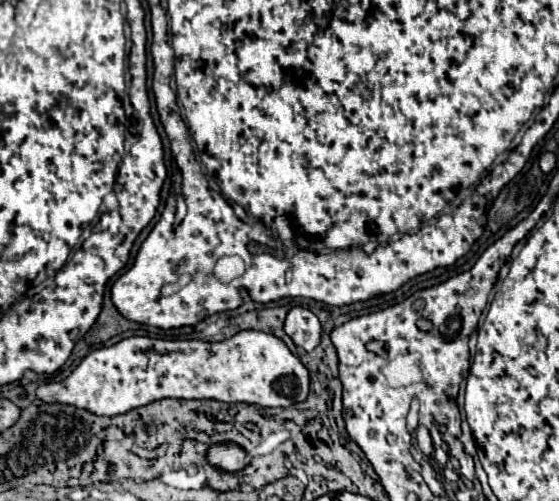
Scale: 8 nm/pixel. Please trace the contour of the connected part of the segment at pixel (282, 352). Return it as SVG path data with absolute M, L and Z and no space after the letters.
M243 330L233 338L223 342L201 342L201 340L159 340L145 336L125 338L109 348L93 350L83 362L61 382L41 384L37 388L37 398L41 402L69 404L75 408L89 410L97 416L117 416L129 410L147 406L161 398L181 398L181 400L221 400L221 402L247 402L257 406L293 406L307 400L309 396L309 370L301 364L283 340L273 334Z

